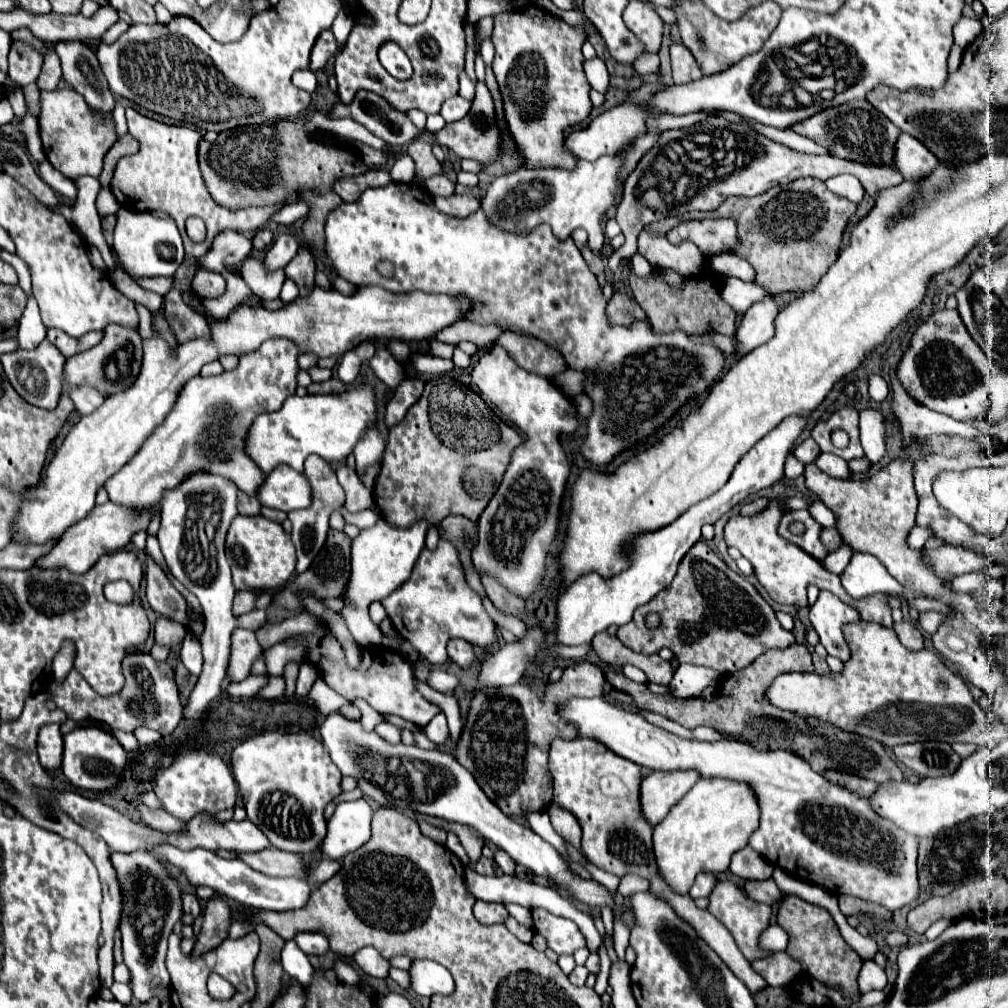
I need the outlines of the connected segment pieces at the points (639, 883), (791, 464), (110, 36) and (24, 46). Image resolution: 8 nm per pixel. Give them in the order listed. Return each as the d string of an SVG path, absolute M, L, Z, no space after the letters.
M627 875L621 879L621 885L617 889L621 895L629 897L631 893L639 893L639 891L649 891L649 881L639 877L639 875Z
M793 455L787 457L787 463L785 463L785 477L787 479L797 479L799 475L803 475L805 471L805 465L801 461L797 461Z
M118 20L102 35L101 41L103 43L115 43L127 29L129 29L129 25L123 20Z
M13 41L9 51L9 77L23 85L23 81L35 81L43 67L43 53L25 41Z

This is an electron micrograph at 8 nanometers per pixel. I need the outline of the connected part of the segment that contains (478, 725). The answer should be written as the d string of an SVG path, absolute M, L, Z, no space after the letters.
M579 661L567 669L557 683L543 691L521 681L509 687L475 687L463 733L459 737L459 753L451 753L475 777L483 793L511 817L523 817L533 811L543 811L553 797L551 773L547 767L549 745L555 737L575 739L577 725L563 721L559 707L571 697L603 697L603 671Z

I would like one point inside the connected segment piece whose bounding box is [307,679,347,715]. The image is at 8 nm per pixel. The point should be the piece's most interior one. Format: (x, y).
(327, 701)

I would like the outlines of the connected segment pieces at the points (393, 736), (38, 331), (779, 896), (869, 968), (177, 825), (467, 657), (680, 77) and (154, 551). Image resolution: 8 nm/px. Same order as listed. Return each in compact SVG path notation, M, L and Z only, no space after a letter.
M379 723L377 727L375 727L375 731L385 739L385 741L389 741L389 743L399 743L401 741L401 729L399 727L395 727L395 725L391 725L391 723Z
M29 297L27 309L19 319L17 329L17 349L35 349L47 335L47 329L39 317L39 307L33 297Z
M773 879L767 881L745 881L745 893L759 903L767 903L767 905L775 905L783 901L783 893L779 891L779 887L775 885Z
M863 961L863 967L857 977L857 985L859 985L861 993L873 991L873 989L885 989L885 985L887 985L885 971L875 961Z
M139 803L137 805L137 811L139 811L143 823L149 825L151 829L159 829L159 831L167 831L167 833L185 829L185 823L183 821L175 821L175 817L171 817L163 809L151 809L151 807Z
M451 639L447 645L447 655L451 661L455 661L459 667L467 669L475 661L475 649L471 643L463 639Z
M681 43L671 45L671 65L673 65L675 85L685 85L685 83L691 83L691 81L697 81L703 77L703 71L701 71L697 59Z
M147 537L147 555L163 569L163 571L167 571L167 565L165 565L165 559L163 559L163 553L161 553L161 549L159 549L159 543L157 543L157 537Z

